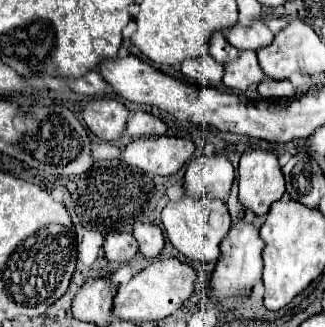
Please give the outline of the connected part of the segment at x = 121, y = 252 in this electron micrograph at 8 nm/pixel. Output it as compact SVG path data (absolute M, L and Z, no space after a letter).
M111 232L103 248L109 262L129 262L137 256L137 244L129 232Z

